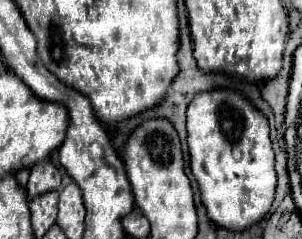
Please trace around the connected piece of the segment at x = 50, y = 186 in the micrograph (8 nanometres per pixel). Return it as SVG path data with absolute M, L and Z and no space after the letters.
M45 158L43 162L37 162L31 168L31 176L27 182L27 194L29 200L47 192L47 190L55 190L61 186L61 174L55 168L55 164L51 162L51 158Z

